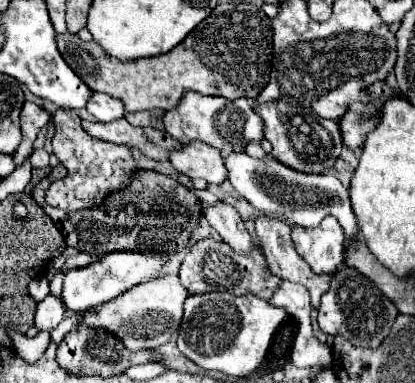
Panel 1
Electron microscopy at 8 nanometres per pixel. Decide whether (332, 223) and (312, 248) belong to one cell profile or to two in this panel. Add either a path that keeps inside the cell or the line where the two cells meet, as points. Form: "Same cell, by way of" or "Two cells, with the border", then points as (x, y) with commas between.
Same cell, by way of (336, 234)

